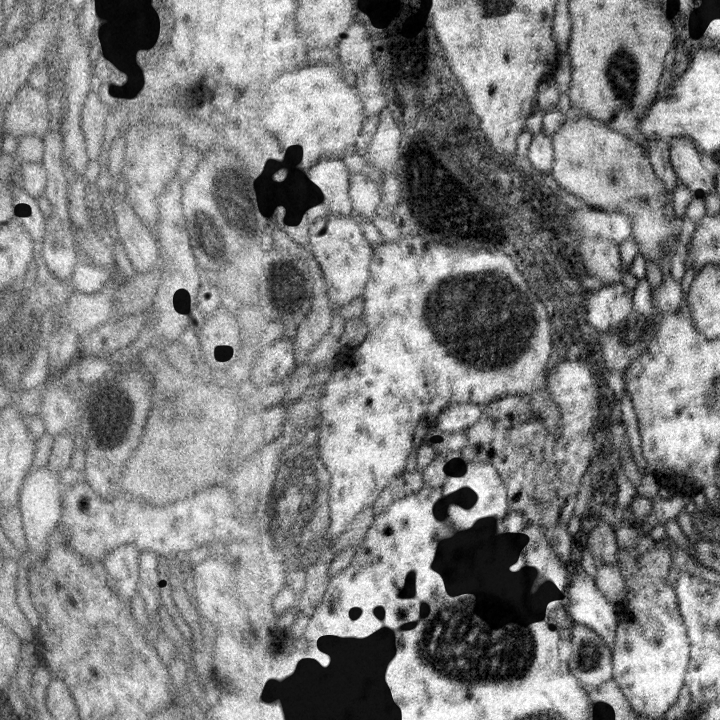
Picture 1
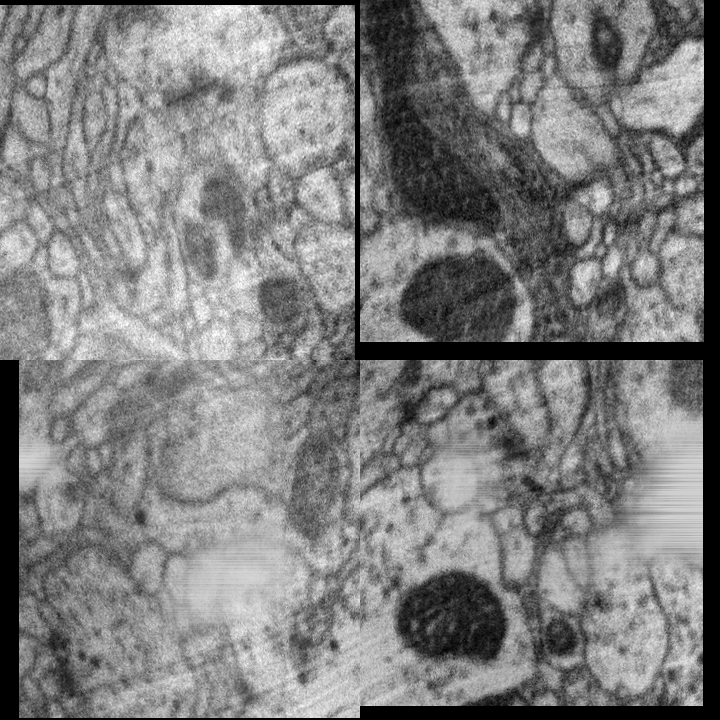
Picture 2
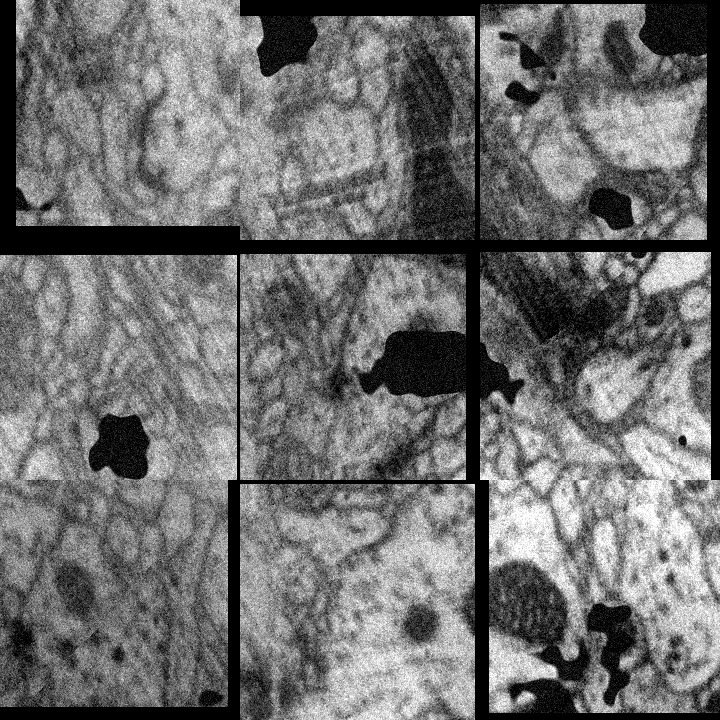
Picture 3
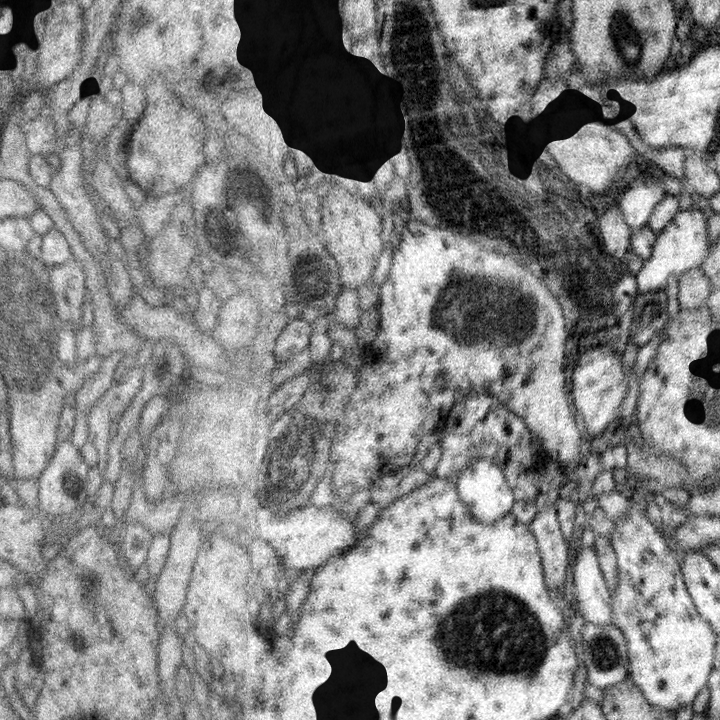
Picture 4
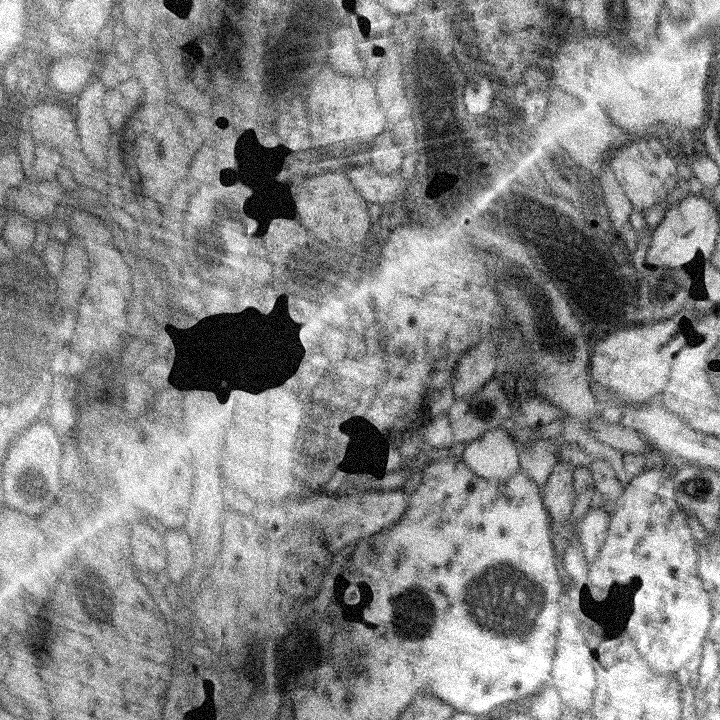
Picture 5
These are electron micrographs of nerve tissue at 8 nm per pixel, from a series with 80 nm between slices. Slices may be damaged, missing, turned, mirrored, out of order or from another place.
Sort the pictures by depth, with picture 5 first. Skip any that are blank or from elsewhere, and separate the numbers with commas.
5, 3, 4, 2, 1

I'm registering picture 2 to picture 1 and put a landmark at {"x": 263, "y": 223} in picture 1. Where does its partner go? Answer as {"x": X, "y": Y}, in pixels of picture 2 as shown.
{"x": 249, "y": 242}

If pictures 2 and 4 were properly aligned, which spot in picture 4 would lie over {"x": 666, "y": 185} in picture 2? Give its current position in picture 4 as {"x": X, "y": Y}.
{"x": 703, "y": 202}

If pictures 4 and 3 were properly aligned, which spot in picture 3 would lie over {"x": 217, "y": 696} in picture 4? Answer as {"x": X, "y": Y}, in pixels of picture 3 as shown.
{"x": 244, "y": 700}

